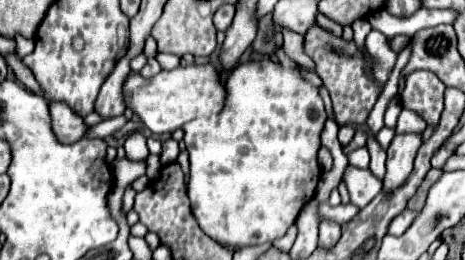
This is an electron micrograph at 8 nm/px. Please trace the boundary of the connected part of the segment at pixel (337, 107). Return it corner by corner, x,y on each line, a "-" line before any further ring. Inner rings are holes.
316,21
308,27
308,31
304,35
304,53
316,63
316,73
330,93
336,123
338,125
350,125
350,123
366,125
368,115
370,115
370,111
372,111
374,103
378,101
382,87
384,87
374,77
374,65
376,65
374,57
366,55
366,51
360,49
354,43
354,39
346,41
344,37
338,37
332,31
320,27
-
368,61
370,61
370,75
366,73

